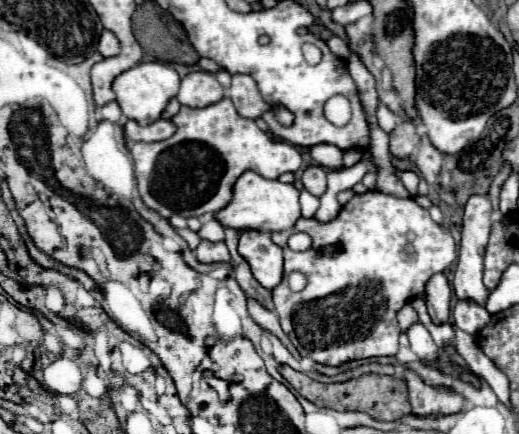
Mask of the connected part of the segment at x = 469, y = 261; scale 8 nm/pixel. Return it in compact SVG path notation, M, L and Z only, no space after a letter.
M470 196L470 200L466 202L464 208L464 222L462 222L462 240L460 240L460 250L458 250L458 266L454 272L454 294L458 296L458 300L472 300L480 306L486 304L486 296L490 296L490 290L484 286L482 282L482 274L484 274L484 252L486 252L486 244L488 244L488 236L490 236L490 228L492 228L492 204L488 200L488 196Z

